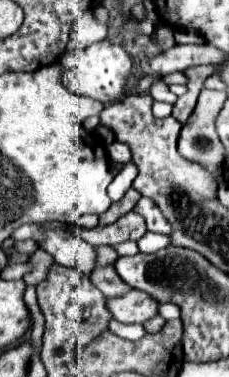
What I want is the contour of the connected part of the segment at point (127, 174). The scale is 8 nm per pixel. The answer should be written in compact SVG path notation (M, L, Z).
M127 162L127 164L123 166L123 170L113 178L113 182L111 182L109 188L107 188L107 194L111 196L111 202L119 202L119 200L123 198L123 194L131 188L135 176L137 176L135 164L133 164L133 162Z

